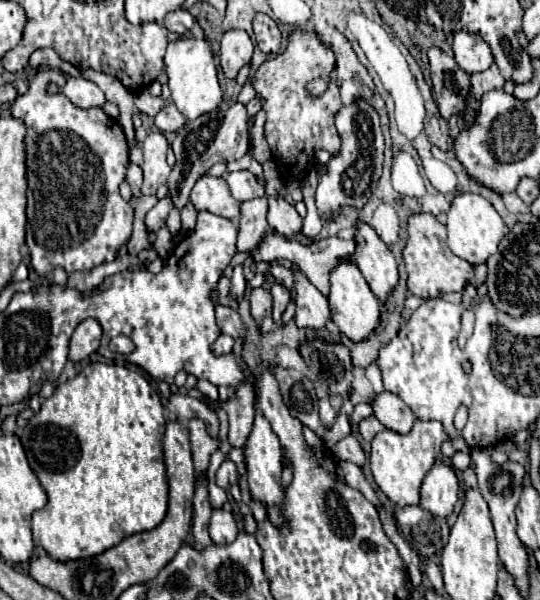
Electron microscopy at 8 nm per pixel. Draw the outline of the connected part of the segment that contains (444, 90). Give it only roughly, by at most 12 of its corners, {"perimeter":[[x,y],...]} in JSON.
{"perimeter":[[429,48],[431,88],[443,120],[459,130],[475,116],[471,88],[455,58]]}

